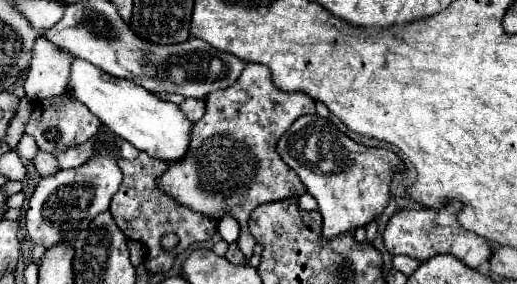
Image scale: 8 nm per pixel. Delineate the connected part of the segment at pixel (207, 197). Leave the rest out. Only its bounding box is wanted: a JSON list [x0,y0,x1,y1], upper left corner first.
[159,63,315,262]

